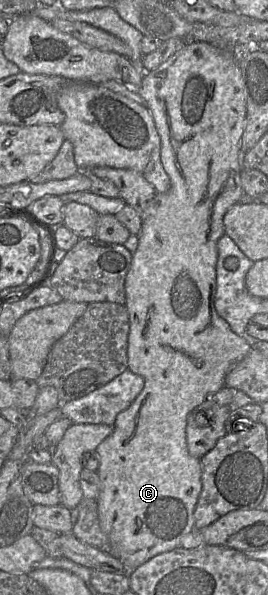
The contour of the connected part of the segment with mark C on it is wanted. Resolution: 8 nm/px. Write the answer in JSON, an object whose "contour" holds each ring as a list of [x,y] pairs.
{"contour":[[[188,41],[181,49],[156,69],[145,72],[142,82],[136,88],[150,110],[155,128],[160,137],[160,160],[169,176],[170,188],[165,193],[156,193],[145,210],[142,227],[138,235],[138,246],[132,254],[131,266],[126,274],[125,307],[129,316],[129,333],[127,340],[128,369],[144,379],[144,387],[128,408],[121,411],[113,424],[111,434],[96,448],[99,455],[97,473],[100,480],[100,493],[97,498],[98,518],[101,530],[110,542],[110,555],[117,558],[129,572],[147,562],[152,557],[180,547],[181,540],[194,527],[194,509],[202,489],[200,459],[193,457],[187,448],[186,425],[191,410],[201,404],[211,394],[225,386],[225,378],[231,368],[242,360],[251,350],[246,338],[232,331],[229,324],[221,318],[214,308],[216,291],[216,263],[218,259],[217,241],[225,235],[223,217],[230,207],[240,202],[244,191],[240,180],[241,157],[240,141],[246,122],[245,84],[237,57],[233,51],[223,50],[215,45]]]}

